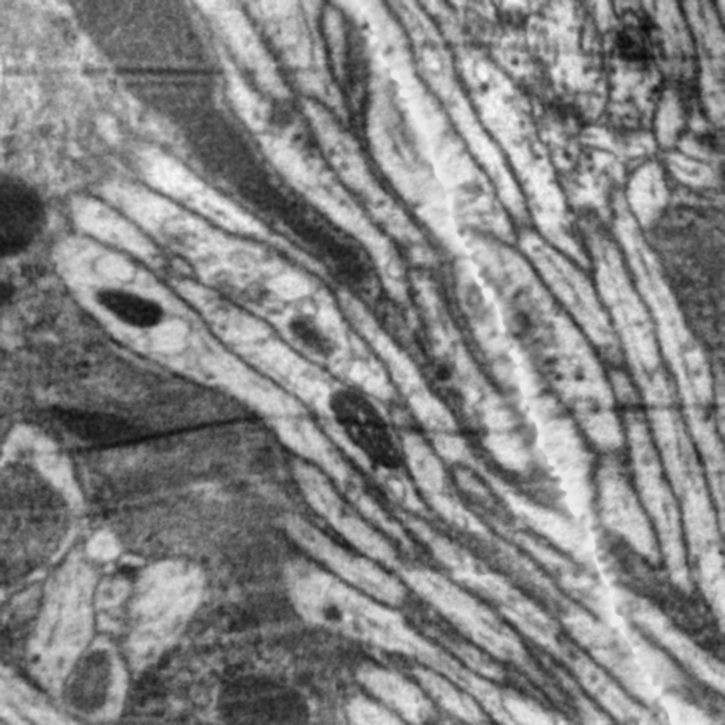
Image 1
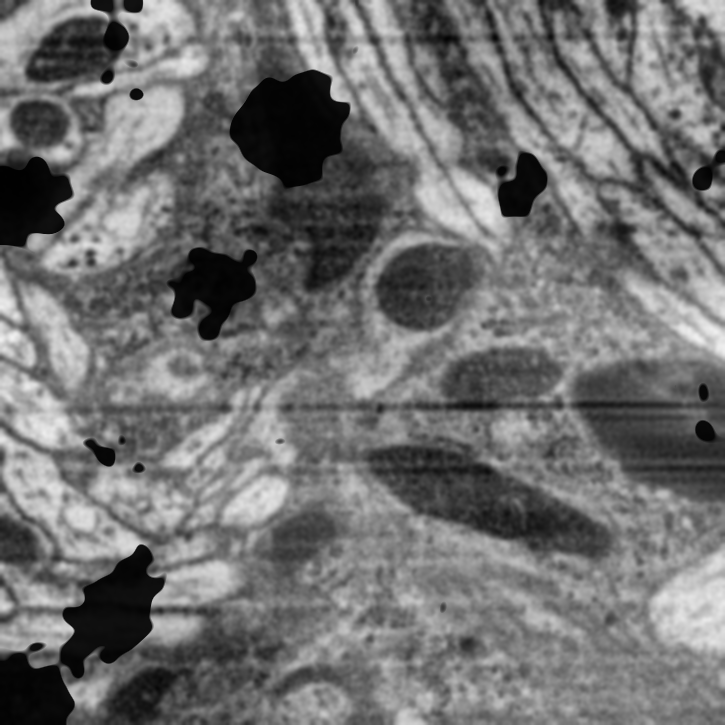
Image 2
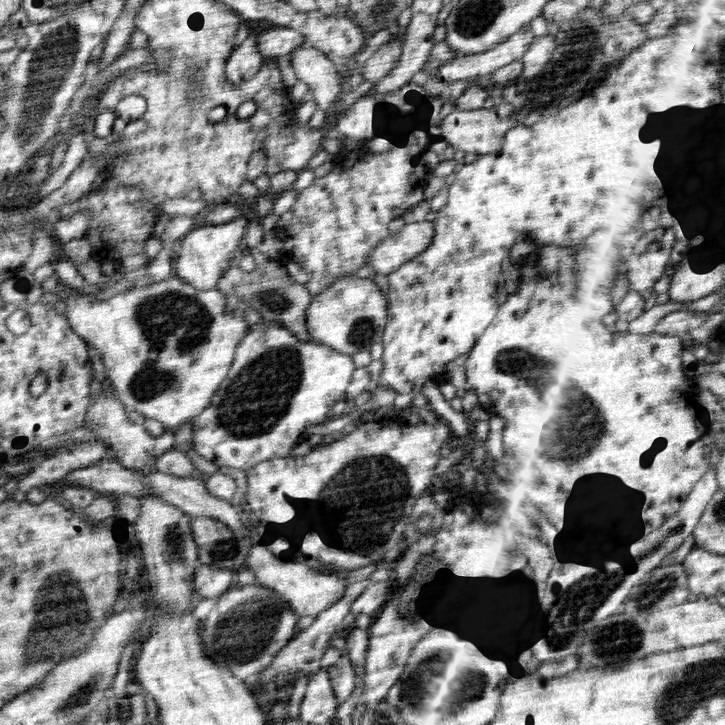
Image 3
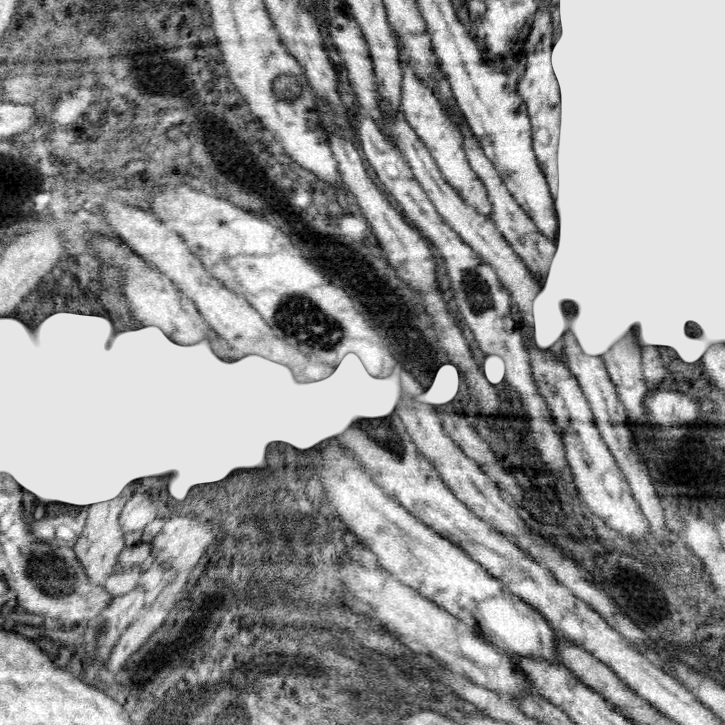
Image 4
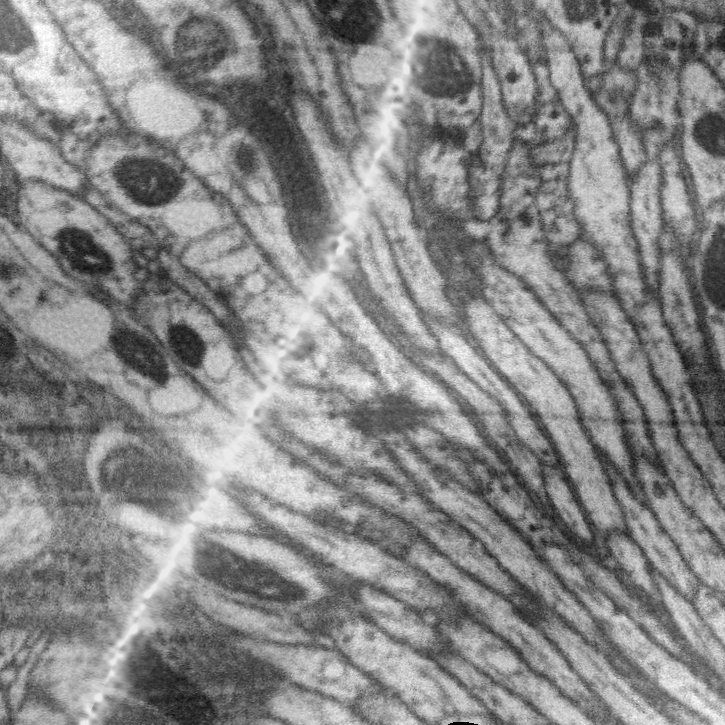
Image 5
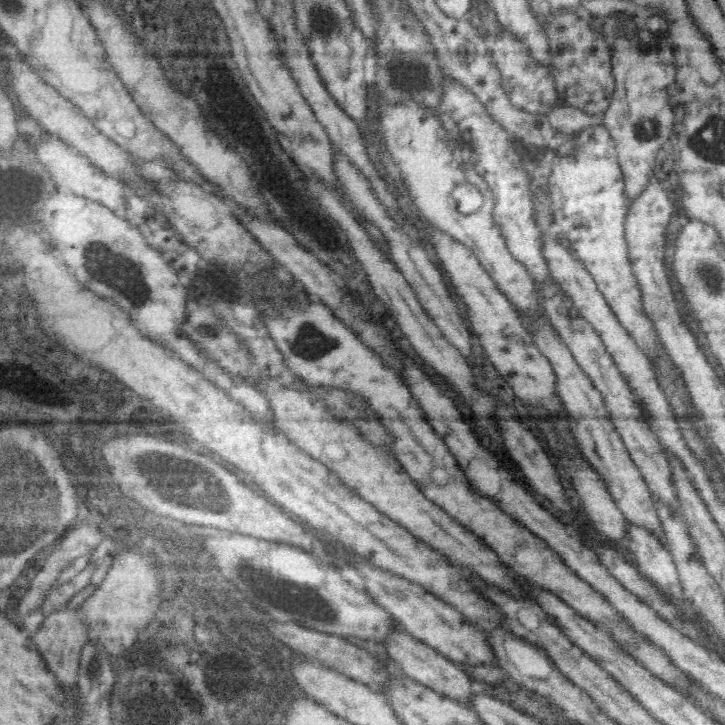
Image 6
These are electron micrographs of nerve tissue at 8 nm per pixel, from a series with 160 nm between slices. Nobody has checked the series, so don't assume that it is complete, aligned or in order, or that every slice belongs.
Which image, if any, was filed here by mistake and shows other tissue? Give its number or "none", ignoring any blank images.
3

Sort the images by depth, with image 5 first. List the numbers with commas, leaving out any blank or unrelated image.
5, 6, 1, 4, 2

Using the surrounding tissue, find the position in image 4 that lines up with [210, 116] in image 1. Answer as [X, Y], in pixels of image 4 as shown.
[218, 91]

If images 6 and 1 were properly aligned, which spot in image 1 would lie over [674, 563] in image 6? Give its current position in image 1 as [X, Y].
[663, 570]

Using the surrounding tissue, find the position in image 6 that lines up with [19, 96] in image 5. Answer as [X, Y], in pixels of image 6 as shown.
[30, 73]

